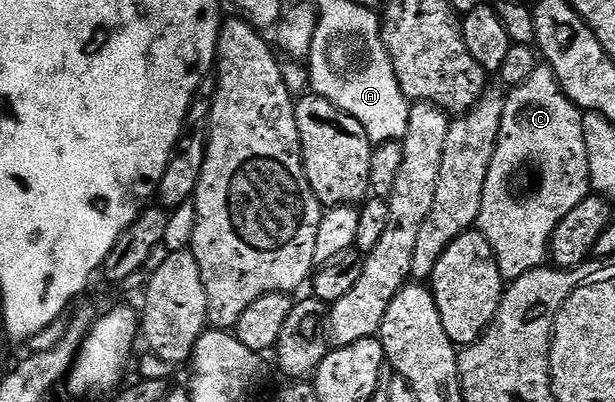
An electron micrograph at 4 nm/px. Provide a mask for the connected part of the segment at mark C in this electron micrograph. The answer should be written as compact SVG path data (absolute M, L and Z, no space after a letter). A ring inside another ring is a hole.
M545 65L538 66L528 81L519 87L509 88L505 101L496 153L488 169L488 181L484 181L484 201L480 205L476 229L486 238L488 245L492 245L503 280L513 281L547 262L550 238L554 236L556 225L560 225L560 221L564 221L564 217L568 217L568 213L572 213L572 209L591 194L592 188L588 149L584 145L583 112L562 92L554 71ZM525 167L531 167L538 174L538 184L531 195L518 196L510 188L510 182Z

